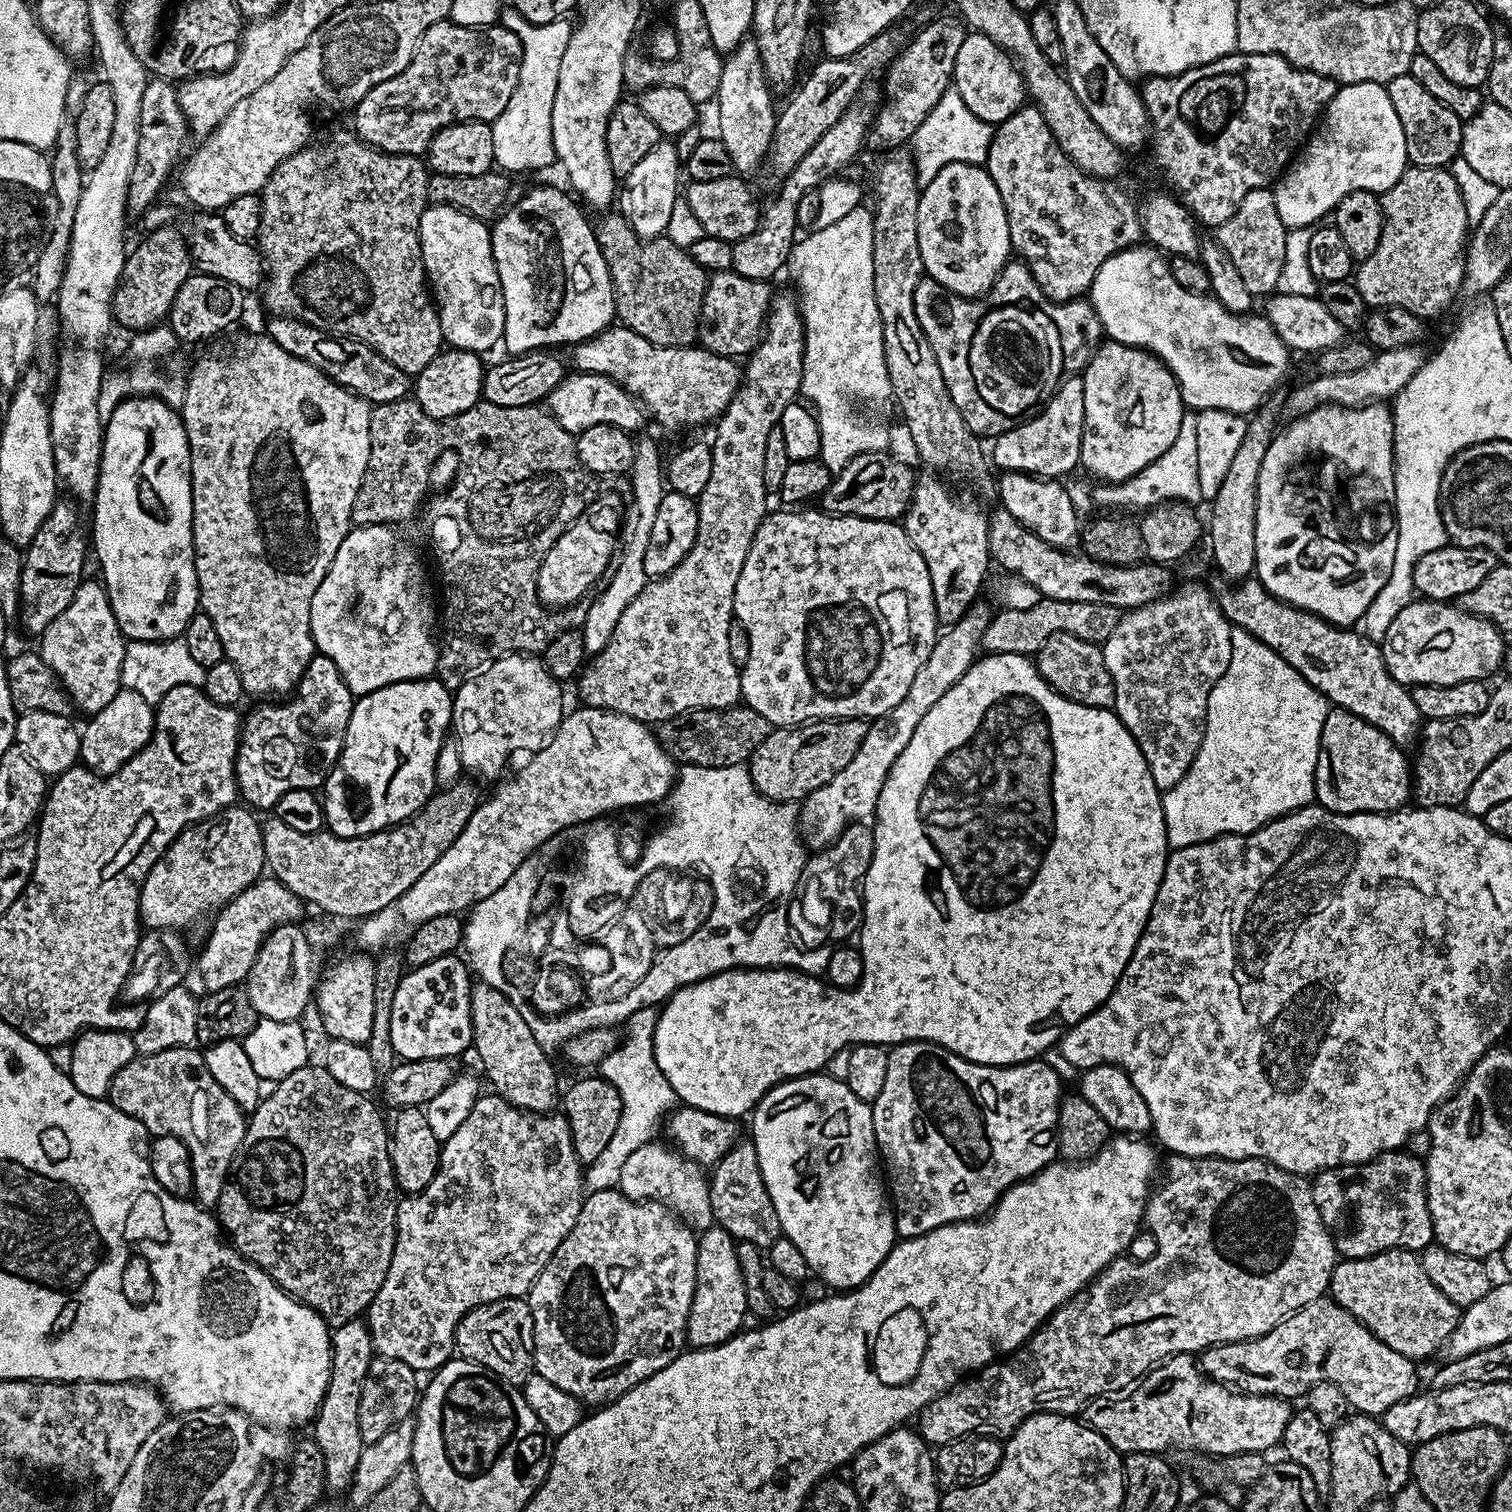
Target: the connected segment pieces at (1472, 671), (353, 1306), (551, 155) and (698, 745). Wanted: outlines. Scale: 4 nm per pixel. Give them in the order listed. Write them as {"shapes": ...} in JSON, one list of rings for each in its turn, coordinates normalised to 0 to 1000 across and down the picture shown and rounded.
{"shapes":[[[[944,396],[935,396],[927,403],[925,403],[925,409],[919,411],[919,417],[917,417],[914,424],[915,437],[918,445],[925,452],[933,454],[935,452],[950,452],[959,454],[970,450],[981,450],[989,443],[993,441],[996,431],[995,421],[992,416],[987,413],[986,410],[981,410],[979,407],[972,406],[960,398],[946,397]]],[[[214,705],[206,706],[194,708],[194,710],[185,715],[180,722],[173,727],[169,735],[166,736],[161,747],[160,758],[156,761],[153,773],[151,774],[151,780],[148,782],[146,794],[142,799],[144,802],[144,809],[152,818],[153,825],[165,835],[170,836],[187,854],[208,866],[215,876],[222,879],[243,868],[246,859],[249,858],[255,845],[255,840],[258,840],[258,832],[262,823],[263,786],[259,776],[259,767],[257,763],[258,746],[255,741],[254,743],[254,738],[249,733],[248,729],[245,728],[247,726],[237,721],[231,721],[231,718],[226,718],[226,716],[224,716],[224,713],[221,713]]],[[[338,4],[331,5],[330,18],[337,20],[345,28],[345,46],[343,49],[343,57],[335,73],[325,80],[327,91],[327,108],[334,114],[354,114],[368,108],[365,91],[366,62],[369,60],[369,46],[372,44],[372,36],[378,24],[379,17],[371,12],[363,16],[351,16]]],[[[485,467],[483,468],[459,468],[457,471],[452,471],[450,474],[444,474],[442,476],[436,477],[433,481],[434,489],[438,493],[445,503],[450,506],[461,505],[468,508],[477,508],[478,507],[485,507],[486,505],[492,505],[497,503],[499,496],[507,491],[507,488],[512,483],[512,479],[501,470],[494,467]]]]}

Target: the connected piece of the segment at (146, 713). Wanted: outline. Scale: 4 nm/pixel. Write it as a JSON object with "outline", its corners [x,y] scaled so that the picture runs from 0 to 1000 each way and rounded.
{"outline":[[[80,454],[75,462],[67,467],[67,470],[60,472],[59,478],[53,484],[53,503],[64,512],[71,512],[80,508],[85,501],[98,493],[102,478],[101,466],[89,459],[89,456]]]}

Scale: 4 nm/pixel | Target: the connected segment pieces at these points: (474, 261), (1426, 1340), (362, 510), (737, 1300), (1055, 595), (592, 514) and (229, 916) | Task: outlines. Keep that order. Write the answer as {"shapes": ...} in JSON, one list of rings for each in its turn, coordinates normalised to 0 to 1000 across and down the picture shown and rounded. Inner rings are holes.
{"shapes":[[[[286,135],[281,138],[278,145],[278,165],[282,185],[287,194],[287,200],[291,208],[291,218],[294,226],[300,231],[315,234],[320,234],[322,230],[330,228],[333,221],[333,195],[325,167],[323,149],[297,135]]],[[[920,825],[897,833],[887,833],[881,839],[880,857],[886,865],[890,866],[897,874],[903,876],[911,886],[917,888],[919,893],[925,893],[925,896],[935,901],[940,901],[944,897],[948,896],[952,892],[953,894],[967,870],[967,866],[959,861],[959,858],[956,858],[956,856],[954,856],[954,853],[951,853],[946,845],[943,845],[943,840],[940,840],[937,829],[932,828],[930,825]]],[[[268,263],[263,266],[255,266],[248,268],[245,274],[245,306],[242,308],[242,313],[239,316],[239,321],[237,324],[237,329],[234,329],[233,335],[233,346],[235,348],[242,347],[264,347],[264,344],[272,341],[275,339],[275,333],[284,323],[286,307],[300,296],[299,291],[292,287],[288,288],[286,283],[280,283],[278,286],[278,278],[281,277],[280,272],[274,263]]],[[[472,811],[462,815],[460,823],[460,853],[456,864],[456,869],[452,880],[454,888],[458,892],[474,892],[493,878],[492,870],[495,870],[493,861],[493,851],[491,848],[491,837],[488,837],[487,821],[479,812]]],[[[659,335],[659,339],[653,341],[653,367],[659,370],[671,383],[678,384],[688,392],[688,395],[705,398],[726,398],[733,399],[739,403],[751,402],[767,397],[773,391],[775,381],[769,373],[755,372],[753,373],[729,373],[724,369],[702,364],[689,358],[687,353],[682,352],[668,337]]],[[[397,327],[370,354],[369,358],[364,361],[361,369],[357,372],[354,380],[354,392],[357,394],[357,399],[363,403],[370,403],[386,397],[384,396],[395,388],[394,383],[397,380],[399,382],[405,372],[406,366],[409,362],[407,351],[409,349],[409,329]]],[[[175,578],[145,601],[140,609],[140,617],[132,630],[132,648],[136,651],[136,654],[144,656],[161,651],[175,620],[184,612],[188,611],[188,606],[190,606],[190,598],[193,598],[193,606],[196,608],[196,597],[198,595],[198,593],[194,592],[187,583],[179,578]]]]}

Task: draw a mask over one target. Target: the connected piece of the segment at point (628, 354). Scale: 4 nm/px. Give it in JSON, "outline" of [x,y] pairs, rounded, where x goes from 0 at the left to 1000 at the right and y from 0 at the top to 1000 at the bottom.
{"outline":[[[405,216],[401,218],[397,220],[396,222],[392,222],[390,225],[385,225],[383,228],[380,228],[378,231],[378,233],[378,241],[382,247],[390,246],[394,249],[400,249],[403,250],[409,255],[411,255],[415,258],[417,262],[420,262],[421,265],[427,271],[428,274],[431,275],[437,280],[439,283],[460,283],[462,280],[468,280],[470,281],[472,279],[476,277],[477,274],[483,269],[483,266],[486,263],[487,259],[489,258],[491,253],[491,243],[485,236],[483,235],[476,235],[472,234],[470,231],[465,229],[456,229],[454,230],[438,230],[435,228],[431,228],[427,224],[425,224],[422,221],[419,221],[419,218],[412,216]]]}

